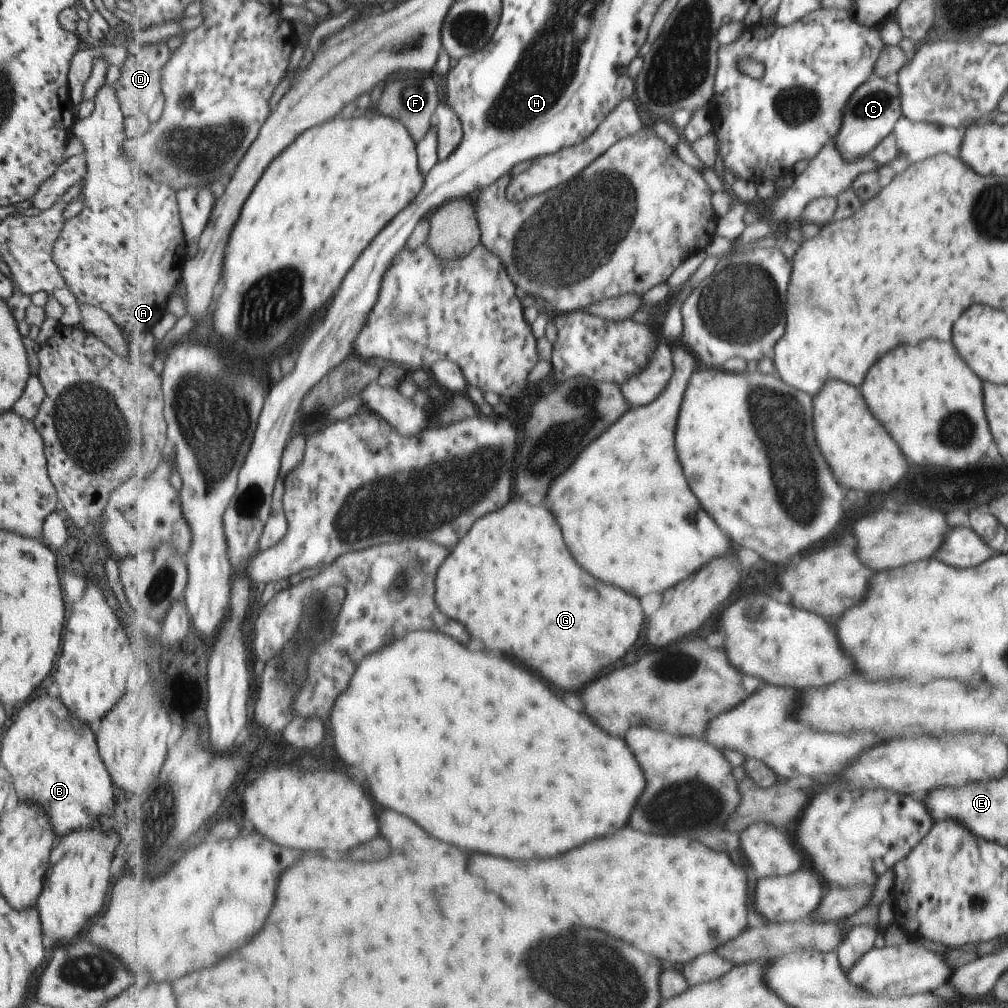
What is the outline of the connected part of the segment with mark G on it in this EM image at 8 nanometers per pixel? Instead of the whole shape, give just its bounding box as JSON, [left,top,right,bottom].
[436,497,645,688]

